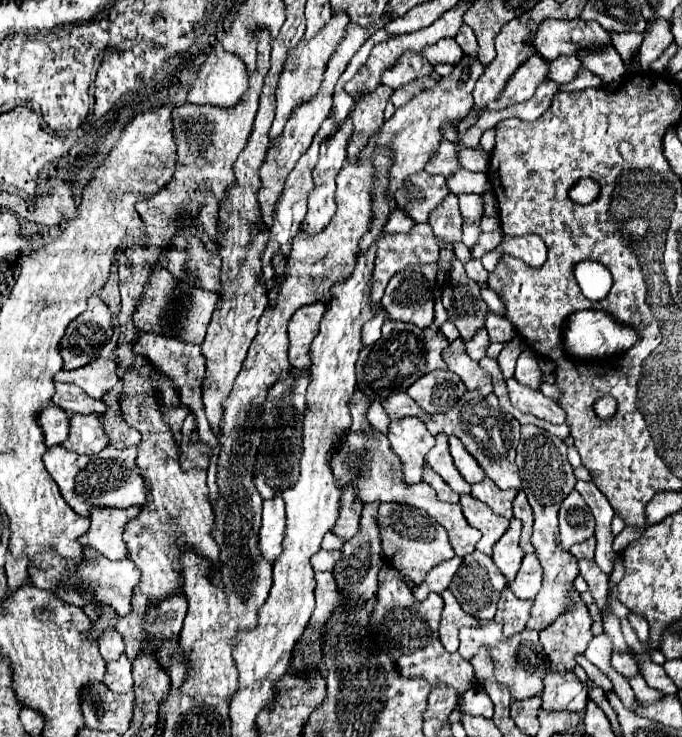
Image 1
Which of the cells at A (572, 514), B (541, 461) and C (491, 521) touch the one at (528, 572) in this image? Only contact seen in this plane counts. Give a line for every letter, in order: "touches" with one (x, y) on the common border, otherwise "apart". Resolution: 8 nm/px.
A: apart
B: touches (542, 574)
C: apart

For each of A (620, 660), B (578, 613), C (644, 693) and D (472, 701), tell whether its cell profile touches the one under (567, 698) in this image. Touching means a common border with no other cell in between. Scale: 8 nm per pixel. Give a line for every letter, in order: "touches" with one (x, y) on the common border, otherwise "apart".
A: apart
B: touches (561, 672)
C: apart
D: apart

